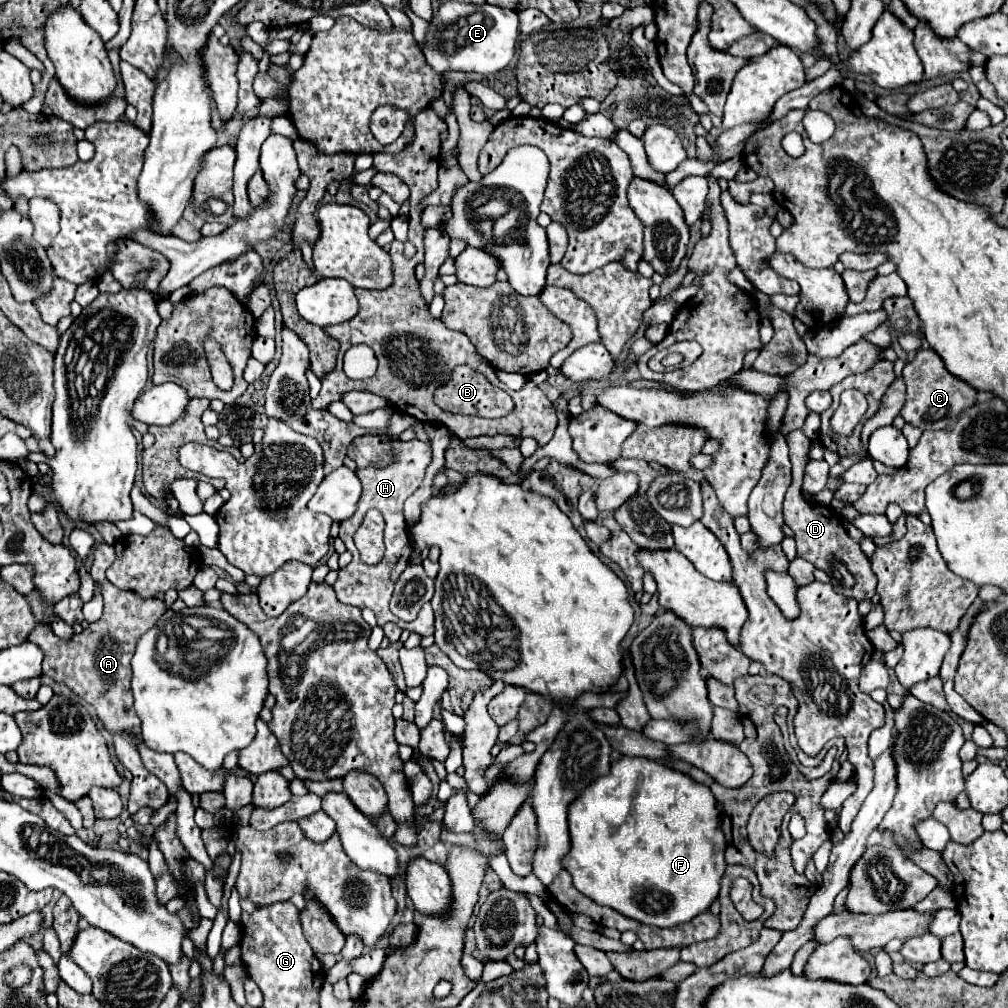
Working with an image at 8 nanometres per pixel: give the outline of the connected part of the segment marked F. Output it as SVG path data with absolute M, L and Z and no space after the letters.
M623 757L615 763L611 763L611 773L597 779L597 783L593 783L593 787L587 787L581 793L581 797L577 797L577 803L573 803L573 807L569 807L569 833L571 833L571 851L563 859L563 867L571 873L573 885L583 895L593 899L595 903L607 905L607 907L619 911L621 915L627 915L639 923L647 923L647 925L655 925L655 927L673 927L677 923L685 923L689 919L697 917L699 913L705 913L711 907L711 903L719 897L721 879L723 879L723 873L727 867L727 863L725 863L727 843L725 843L725 833L721 831L721 817L719 817L715 797L709 787L705 787L705 785L693 781L689 775L669 769L657 761L651 761L645 757Z

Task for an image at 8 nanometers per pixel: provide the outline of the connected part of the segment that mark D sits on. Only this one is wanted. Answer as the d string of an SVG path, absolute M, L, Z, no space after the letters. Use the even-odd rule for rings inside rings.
M795 429L789 433L787 443L789 443L789 459L793 465L793 483L785 495L785 501L783 501L783 519L795 533L797 555L801 559L813 563L817 569L823 569L825 573L829 573L831 585L837 593L847 595L847 597L855 597L857 601L873 597L877 579L871 571L871 563L869 563L867 555L861 551L859 543L847 535L839 515L831 507L801 499L799 479L803 479L803 467L807 463L807 449L809 449L811 441L803 435L801 429Z

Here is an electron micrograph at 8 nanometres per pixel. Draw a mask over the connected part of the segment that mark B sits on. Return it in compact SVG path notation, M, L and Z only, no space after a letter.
M465 365L455 367L453 373L451 373L451 379L445 385L437 387L437 391L435 391L435 403L441 409L451 411L451 413L479 415L479 417L503 417L509 411L513 411L513 399L503 389L493 387L485 379L485 375L481 375L479 371L475 371L471 367L465 367Z

